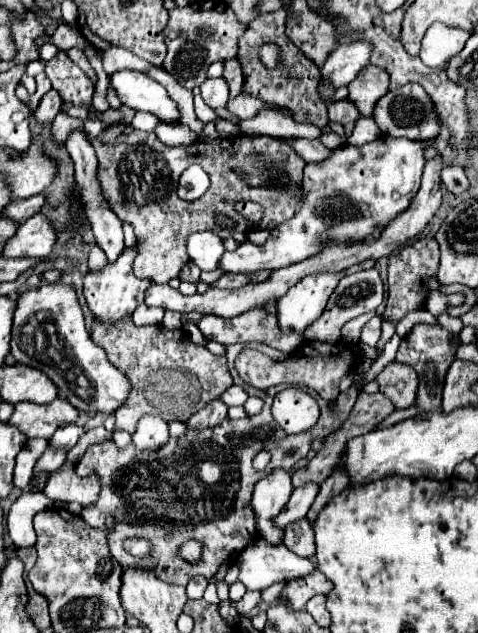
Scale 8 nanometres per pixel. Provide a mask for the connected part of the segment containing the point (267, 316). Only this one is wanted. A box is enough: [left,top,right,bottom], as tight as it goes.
[197,310,301,354]

